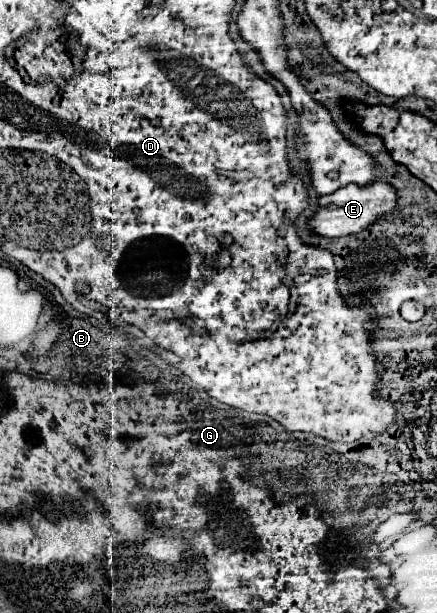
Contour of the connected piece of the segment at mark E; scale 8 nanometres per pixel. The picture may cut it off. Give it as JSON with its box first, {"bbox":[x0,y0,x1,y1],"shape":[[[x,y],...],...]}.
{"bbox":[311,181,397,237],"shape":[[[377,181],[369,187],[347,185],[343,189],[337,189],[331,195],[323,195],[319,199],[319,211],[317,211],[315,219],[311,221],[311,227],[317,235],[323,235],[323,237],[357,235],[357,233],[369,229],[379,217],[391,213],[395,209],[395,205],[397,205],[397,193],[385,181]]]}

